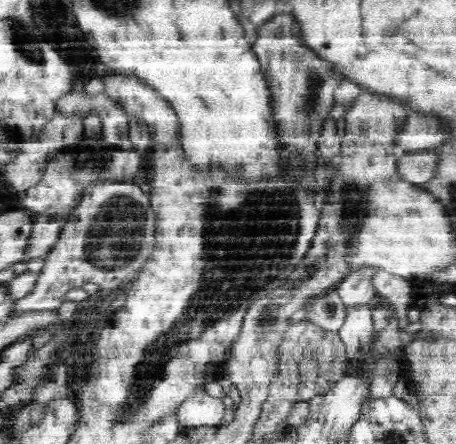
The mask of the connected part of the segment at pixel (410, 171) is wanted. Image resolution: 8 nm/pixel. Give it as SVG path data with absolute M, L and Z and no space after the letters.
M418 150L404 152L400 157L396 156L394 172L400 180L412 185L426 183L432 179L434 167L436 167L436 153L430 150Z

